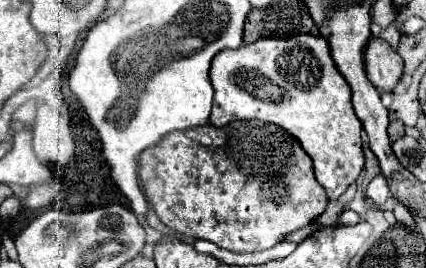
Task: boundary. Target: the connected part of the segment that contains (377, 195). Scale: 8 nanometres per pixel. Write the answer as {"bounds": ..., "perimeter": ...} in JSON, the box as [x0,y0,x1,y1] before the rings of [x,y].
{"bounds":[367,175,389,205],"perimeter":[[[377,175],[369,185],[367,185],[367,199],[375,205],[383,205],[389,199],[389,187],[383,175]]]}

